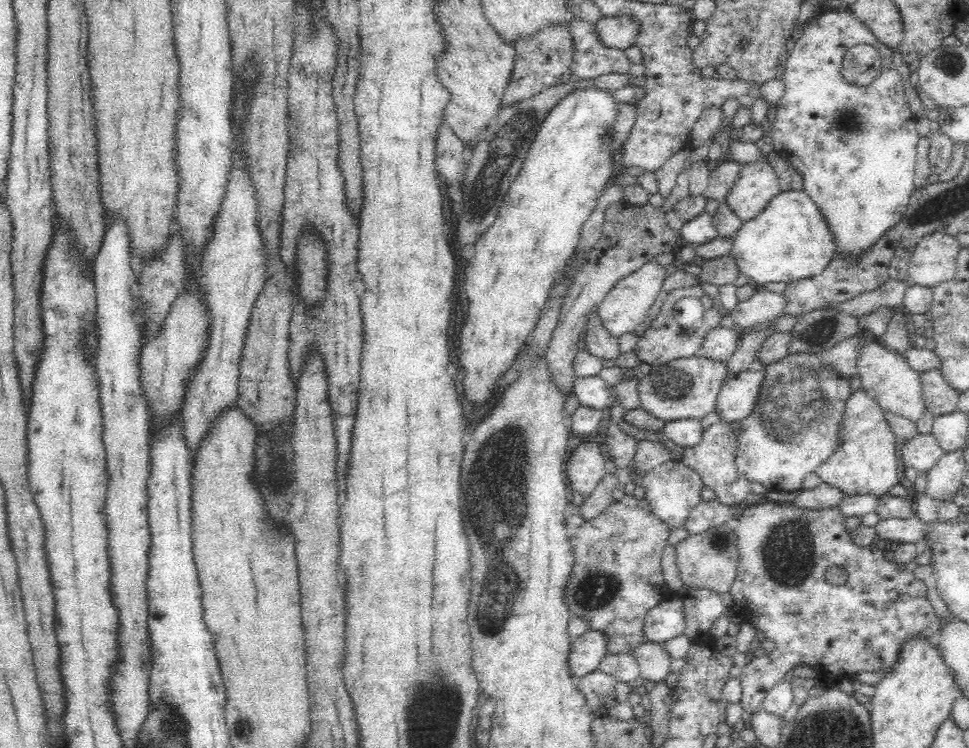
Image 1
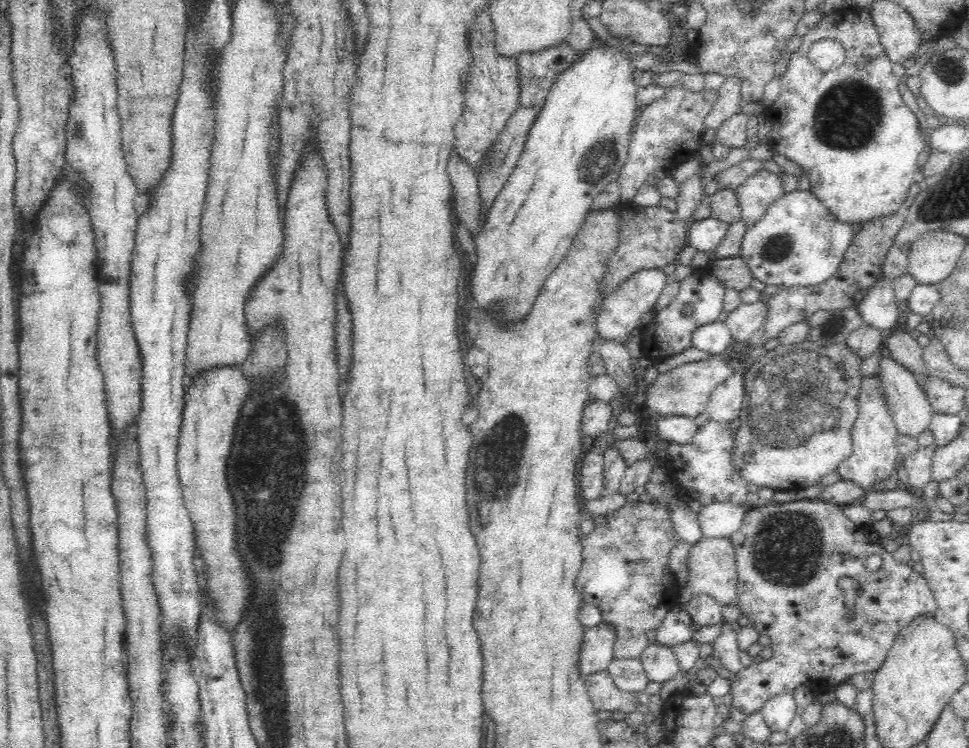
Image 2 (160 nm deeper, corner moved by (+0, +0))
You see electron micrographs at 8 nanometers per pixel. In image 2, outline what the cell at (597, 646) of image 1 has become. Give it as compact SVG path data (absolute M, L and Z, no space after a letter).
M602 622L584 631L579 669L583 678L606 671L613 658L616 629Z

